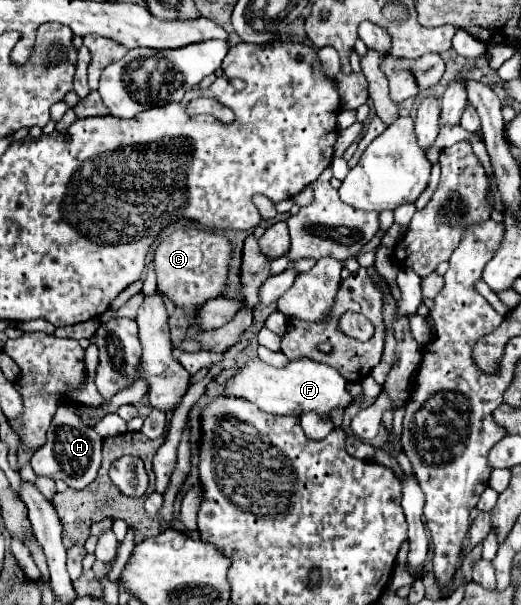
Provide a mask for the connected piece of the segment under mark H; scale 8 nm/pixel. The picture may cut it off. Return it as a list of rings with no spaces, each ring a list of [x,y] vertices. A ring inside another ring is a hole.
[[[71,403],[57,405],[57,413],[47,431],[47,441],[31,457],[31,467],[35,475],[45,475],[51,479],[63,479],[73,489],[87,487],[95,477],[101,465],[101,437],[95,429],[87,427],[77,415]]]

